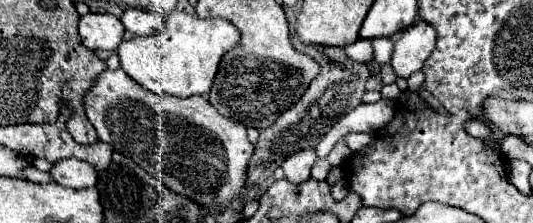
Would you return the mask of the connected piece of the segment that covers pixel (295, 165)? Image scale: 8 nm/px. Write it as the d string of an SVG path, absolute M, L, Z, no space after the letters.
M300 150L296 154L292 154L292 158L286 158L282 168L286 174L286 180L300 184L306 182L310 178L310 170L316 162L316 152L314 150Z

